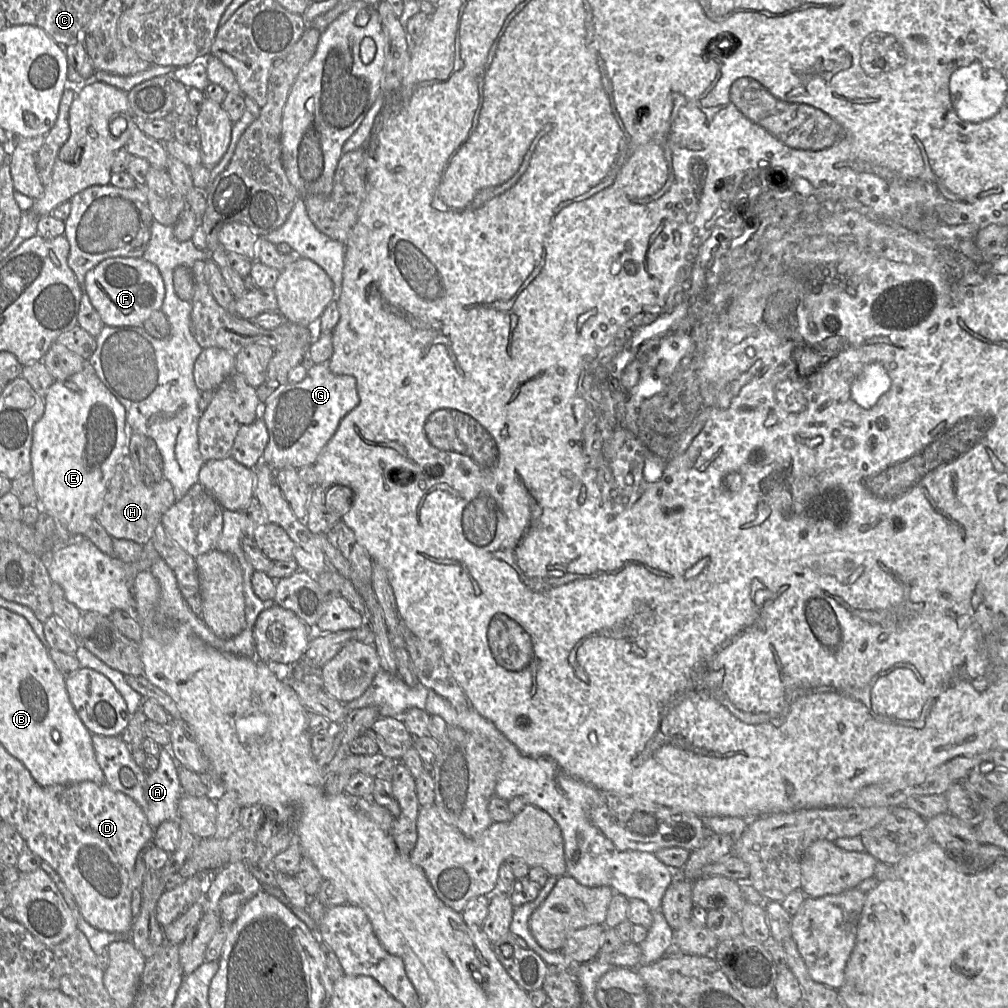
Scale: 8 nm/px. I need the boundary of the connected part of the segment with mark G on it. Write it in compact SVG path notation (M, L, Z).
M309 363L307 376L301 382L287 383L262 406L260 416L269 434L262 462L276 471L314 465L341 420L358 403L357 384L353 376L332 373L328 363Z

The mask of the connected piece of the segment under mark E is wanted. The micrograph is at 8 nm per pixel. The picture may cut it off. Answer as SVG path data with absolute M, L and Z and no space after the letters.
M86 362L86 367L64 380L55 380L49 387L44 396L45 411L43 416L35 423L33 427L33 438L31 446L31 465L34 480L34 488L38 495L38 504L42 511L51 515L55 523L60 523L73 537L83 537L84 533L91 526L94 519L101 511L104 504L104 497L107 491L107 486L112 478L115 467L119 460L127 454L127 433L126 433L126 410L125 407L118 401L114 394L104 385L99 379L92 365Z

